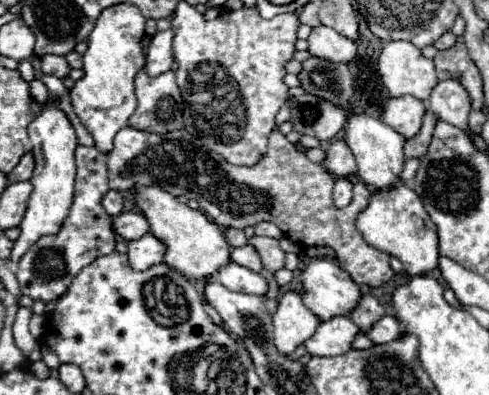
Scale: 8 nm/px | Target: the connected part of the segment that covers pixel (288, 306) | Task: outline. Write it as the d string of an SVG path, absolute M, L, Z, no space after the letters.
M286 291L278 303L274 321L274 343L280 353L294 353L298 345L314 335L318 329L318 317L306 309L300 291Z

